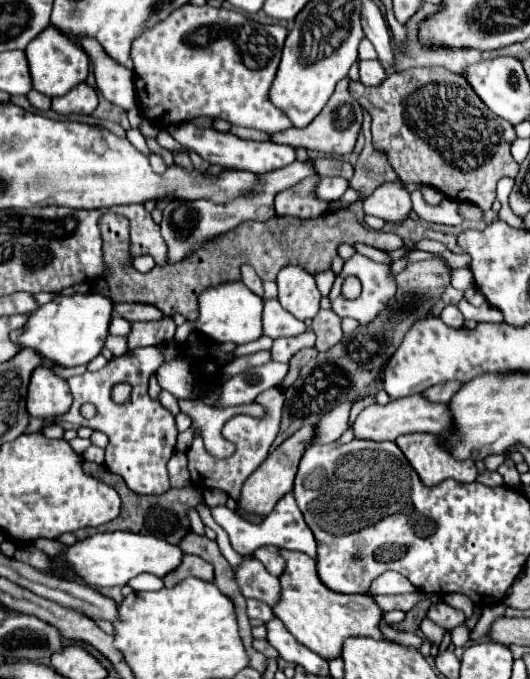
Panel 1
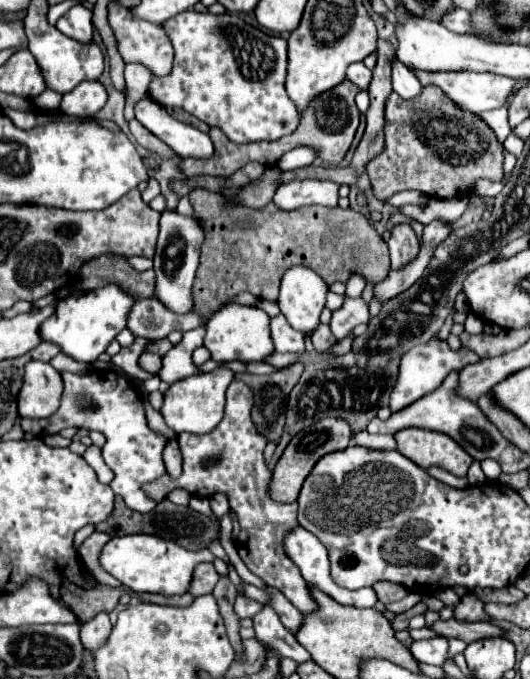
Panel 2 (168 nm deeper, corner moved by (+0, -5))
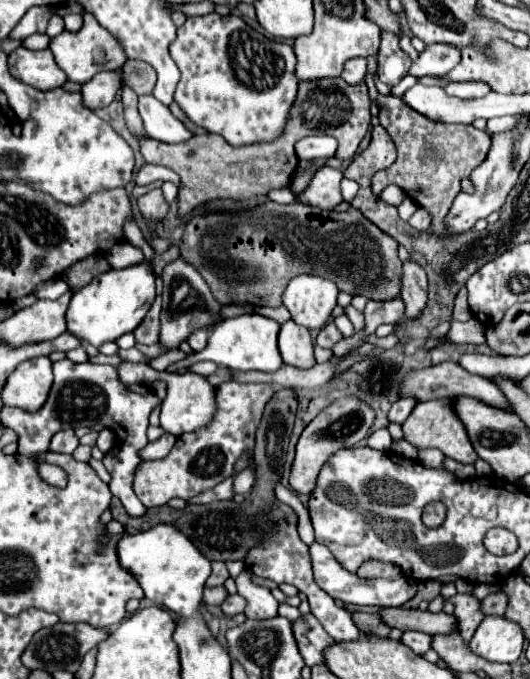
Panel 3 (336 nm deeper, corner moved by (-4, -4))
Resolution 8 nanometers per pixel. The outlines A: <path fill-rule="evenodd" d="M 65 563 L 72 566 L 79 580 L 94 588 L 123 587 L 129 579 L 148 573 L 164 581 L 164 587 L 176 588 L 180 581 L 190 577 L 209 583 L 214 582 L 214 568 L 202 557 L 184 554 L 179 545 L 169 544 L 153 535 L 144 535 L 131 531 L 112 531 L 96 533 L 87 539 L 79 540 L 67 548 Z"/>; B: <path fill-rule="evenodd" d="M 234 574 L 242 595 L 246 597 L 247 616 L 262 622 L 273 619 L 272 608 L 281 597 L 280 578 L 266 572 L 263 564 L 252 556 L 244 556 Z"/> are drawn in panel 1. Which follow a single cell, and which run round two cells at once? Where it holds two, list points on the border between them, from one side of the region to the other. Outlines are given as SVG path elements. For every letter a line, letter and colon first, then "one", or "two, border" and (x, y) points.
A: two, border (184, 554), (176, 569), (169, 572), (162, 579)
B: two, border (246, 599), (254, 598), (261, 600), (271, 608)

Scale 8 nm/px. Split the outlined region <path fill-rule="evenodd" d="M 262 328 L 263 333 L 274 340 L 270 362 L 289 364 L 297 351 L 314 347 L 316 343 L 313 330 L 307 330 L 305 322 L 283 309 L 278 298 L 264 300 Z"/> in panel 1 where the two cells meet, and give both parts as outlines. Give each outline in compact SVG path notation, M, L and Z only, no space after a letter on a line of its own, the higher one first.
M278 298L264 300L262 328L263 333L272 340L300 336L307 330L305 322L297 320L291 313L283 309Z
M306 330L300 336L295 337L281 337L274 340L271 347L270 362L289 364L291 357L297 353L297 351L314 347L316 343L316 336L314 336L313 330Z

